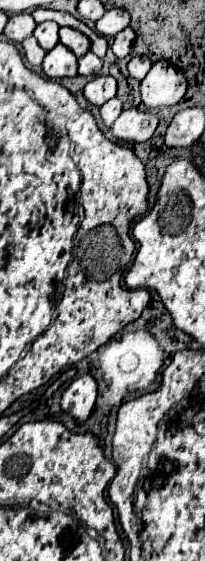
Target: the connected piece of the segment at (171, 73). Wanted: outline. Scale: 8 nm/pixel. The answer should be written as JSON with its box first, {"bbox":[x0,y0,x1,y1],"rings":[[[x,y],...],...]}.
{"bbox":[141,60,187,108],"rings":[[[159,60],[151,66],[147,76],[141,80],[141,100],[147,108],[161,108],[177,104],[187,92],[187,80],[167,60]]]}

